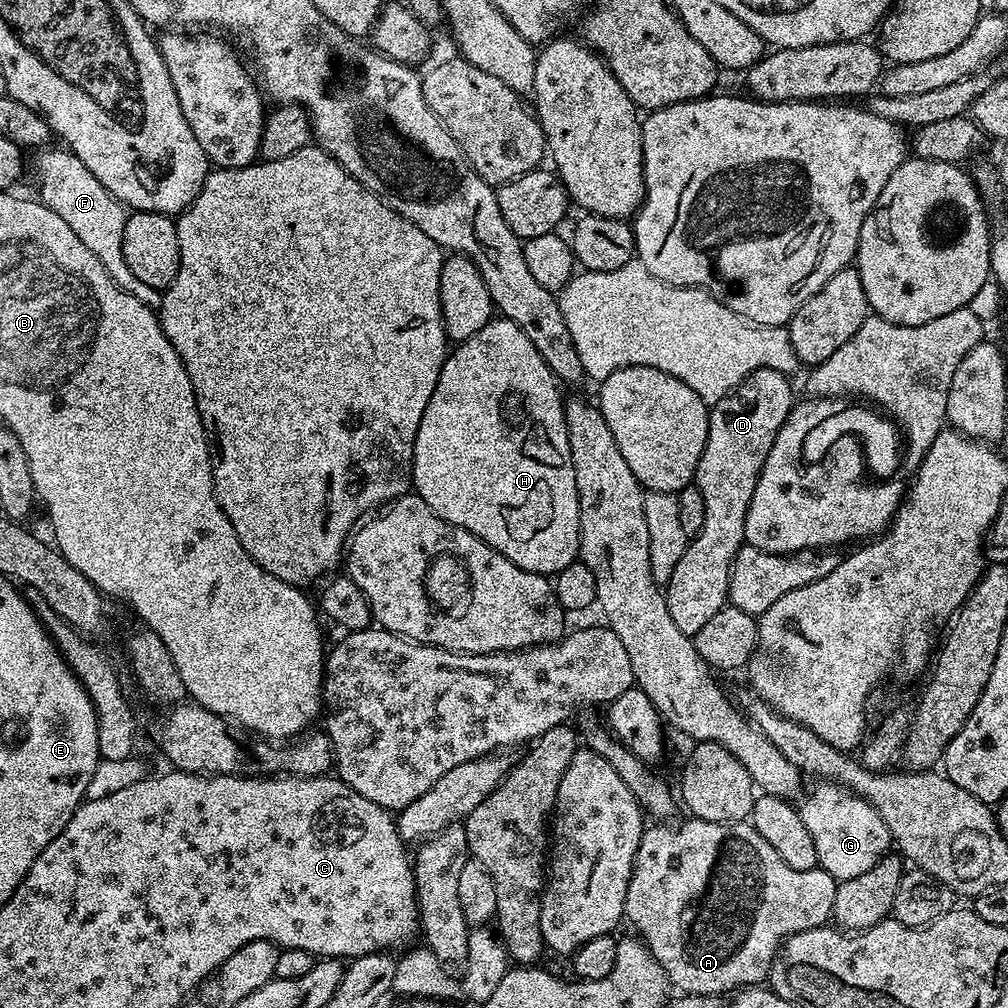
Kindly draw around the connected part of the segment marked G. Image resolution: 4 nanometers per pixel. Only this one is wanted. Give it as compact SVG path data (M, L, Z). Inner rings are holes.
M823 782L817 783L816 786L804 801L799 801L798 807L802 823L806 830L810 830L810 838L814 838L814 850L818 850L819 867L825 868L837 882L858 878L858 874L866 874L866 870L879 863L890 848L890 837L882 818L876 813L874 806L870 806L861 796L856 796L845 788Z

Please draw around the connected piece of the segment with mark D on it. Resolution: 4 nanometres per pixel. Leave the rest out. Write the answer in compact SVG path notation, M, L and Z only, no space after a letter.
M759 368L729 396L711 405L706 446L702 458L698 458L694 481L706 505L706 519L699 534L691 537L682 558L678 558L664 592L674 626L690 638L695 638L698 630L728 604L728 576L738 550L746 543L746 510L750 508L750 498L754 498L754 486L758 486L766 454L770 454L778 430L794 407L788 380L791 379L778 370Z

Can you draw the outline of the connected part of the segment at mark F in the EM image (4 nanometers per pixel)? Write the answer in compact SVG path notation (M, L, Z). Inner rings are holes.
M41 151L41 156L36 160L36 168L40 171L40 203L53 208L69 224L70 230L74 230L74 234L82 238L82 242L96 255L98 262L106 266L106 274L114 278L119 288L126 290L126 294L134 294L134 298L138 298L138 302L142 302L147 308L159 309L161 289L146 286L146 282L134 278L130 266L126 266L126 258L122 258L122 230L129 217L125 205L114 199L110 190L106 190L106 186L102 186L102 182L98 182L98 178L94 178L94 174L86 170L86 166L82 166L74 153L59 151Z

